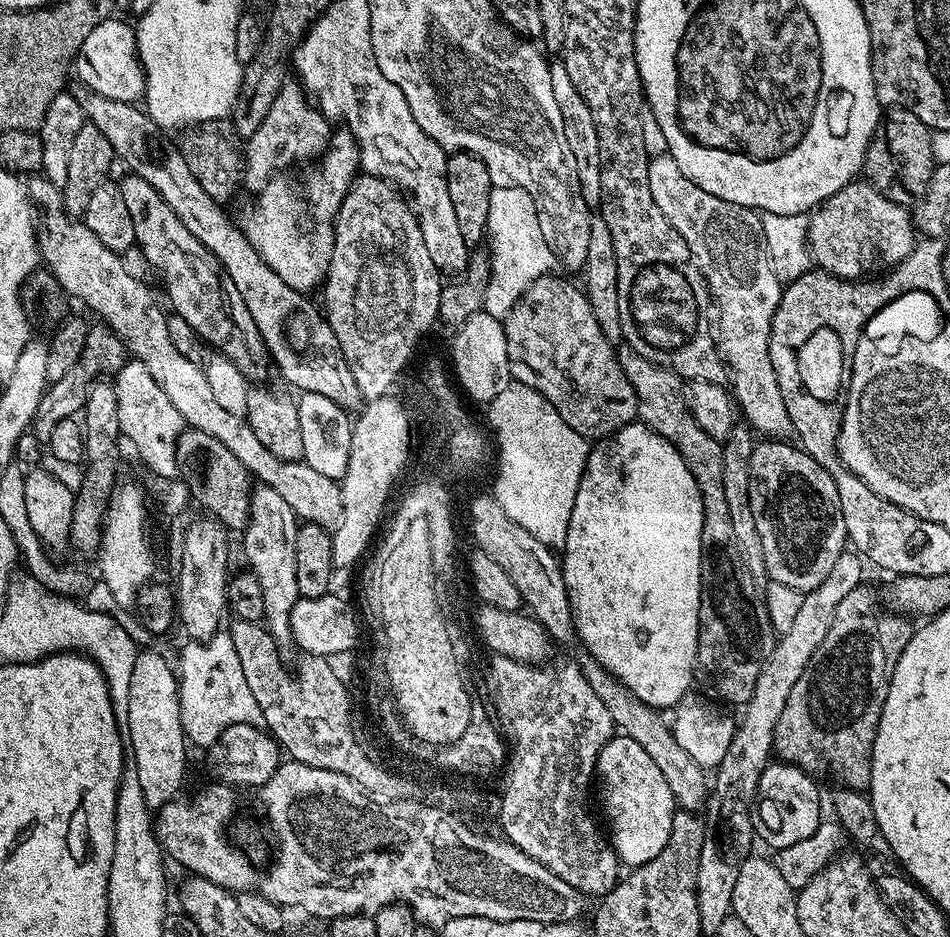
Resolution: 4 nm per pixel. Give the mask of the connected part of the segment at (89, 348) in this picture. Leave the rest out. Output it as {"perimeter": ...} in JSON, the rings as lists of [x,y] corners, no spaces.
{"perimeter":[[[97,325],[89,327],[86,343],[82,350],[82,357],[80,357],[74,367],[71,367],[66,372],[65,377],[49,385],[38,404],[38,410],[32,420],[30,432],[39,440],[42,446],[51,443],[53,430],[60,421],[73,419],[83,411],[85,400],[88,397],[87,385],[97,378],[115,375],[128,359],[127,348],[120,340],[120,337],[114,335],[111,328],[107,325]]]}

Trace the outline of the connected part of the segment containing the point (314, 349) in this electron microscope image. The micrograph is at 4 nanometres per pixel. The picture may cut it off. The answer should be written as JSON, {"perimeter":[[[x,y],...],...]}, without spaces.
{"perimeter":[[[319,318],[308,328],[308,345],[296,353],[297,349],[290,344],[286,348],[269,348],[268,355],[280,367],[280,372],[298,388],[301,393],[313,392],[314,394],[322,394],[333,400],[344,410],[350,410],[356,403],[361,403],[362,397],[358,386],[354,382],[354,378],[348,369],[342,350],[338,346],[338,340],[334,338],[332,327],[327,319]]]}

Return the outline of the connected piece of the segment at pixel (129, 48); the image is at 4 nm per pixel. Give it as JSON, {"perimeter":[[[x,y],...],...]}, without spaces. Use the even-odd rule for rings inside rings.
{"perimeter":[[[109,18],[98,22],[82,42],[80,52],[74,57],[74,76],[83,87],[102,94],[111,100],[136,104],[144,94],[144,68],[136,49],[136,29],[127,19]]]}

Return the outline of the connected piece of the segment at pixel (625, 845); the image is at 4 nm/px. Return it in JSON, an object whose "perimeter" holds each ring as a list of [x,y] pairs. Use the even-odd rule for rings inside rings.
{"perimeter":[[[616,734],[602,746],[602,754],[596,756],[595,779],[598,784],[600,780],[600,804],[608,815],[610,843],[621,865],[634,869],[649,862],[666,846],[678,809],[665,775],[638,742]]]}

